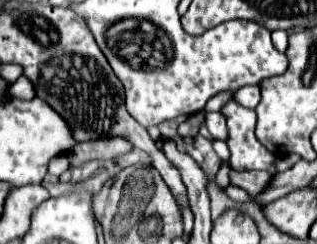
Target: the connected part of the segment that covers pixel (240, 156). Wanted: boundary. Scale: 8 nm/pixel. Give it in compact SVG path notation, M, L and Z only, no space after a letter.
M229 101L221 111L231 125L231 139L227 139L227 145L231 149L229 163L233 165L233 169L237 171L255 169L275 175L277 157L271 151L267 151L255 137L255 111L245 109L235 101Z

